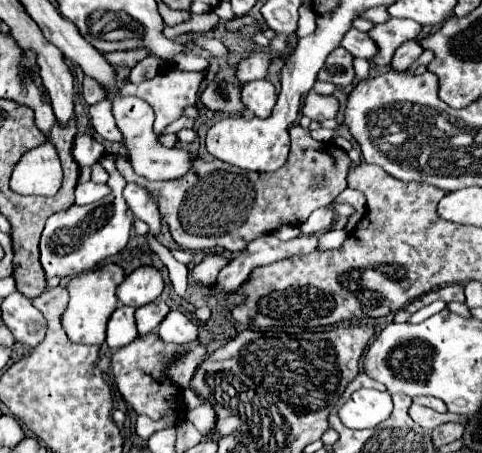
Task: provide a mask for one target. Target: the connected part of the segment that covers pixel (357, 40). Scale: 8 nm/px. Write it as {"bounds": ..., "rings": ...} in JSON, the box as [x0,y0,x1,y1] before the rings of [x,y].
{"bounds":[341,28,375,58],"rings":[[[351,28],[343,40],[341,40],[341,48],[345,48],[351,56],[357,56],[357,58],[373,58],[375,54],[375,44],[371,42],[371,38],[367,38],[367,32],[359,32],[355,28]]]}

